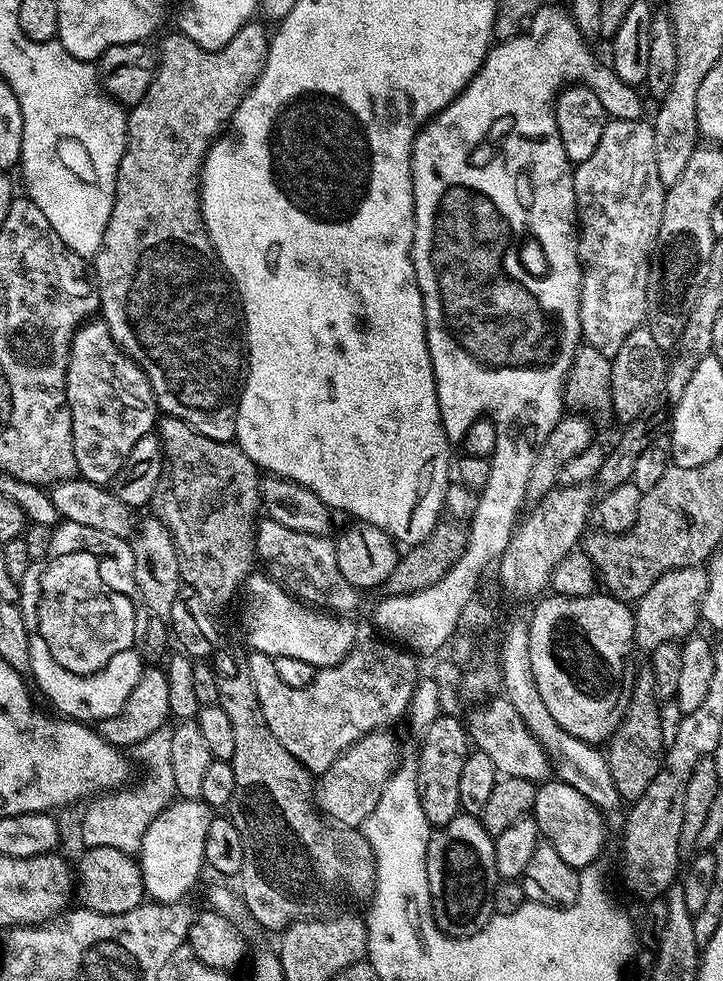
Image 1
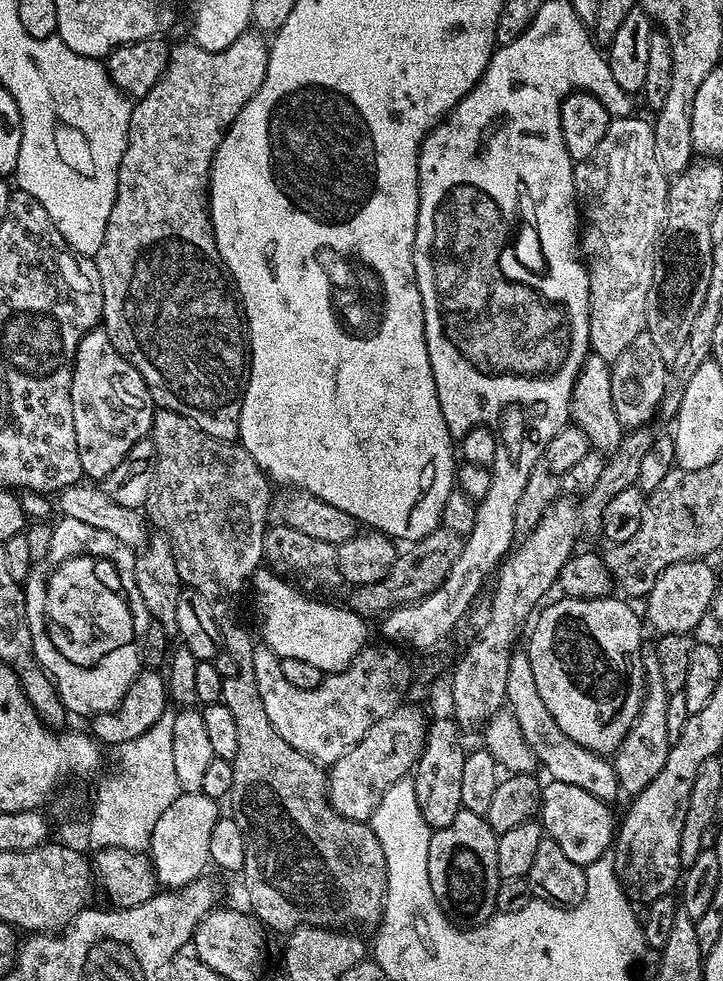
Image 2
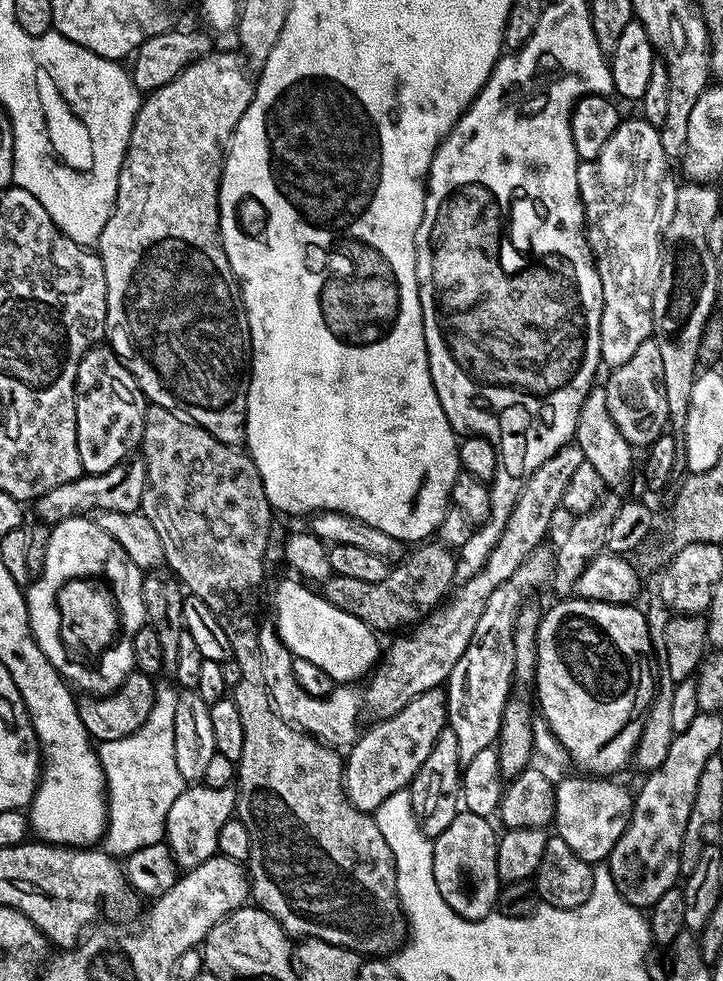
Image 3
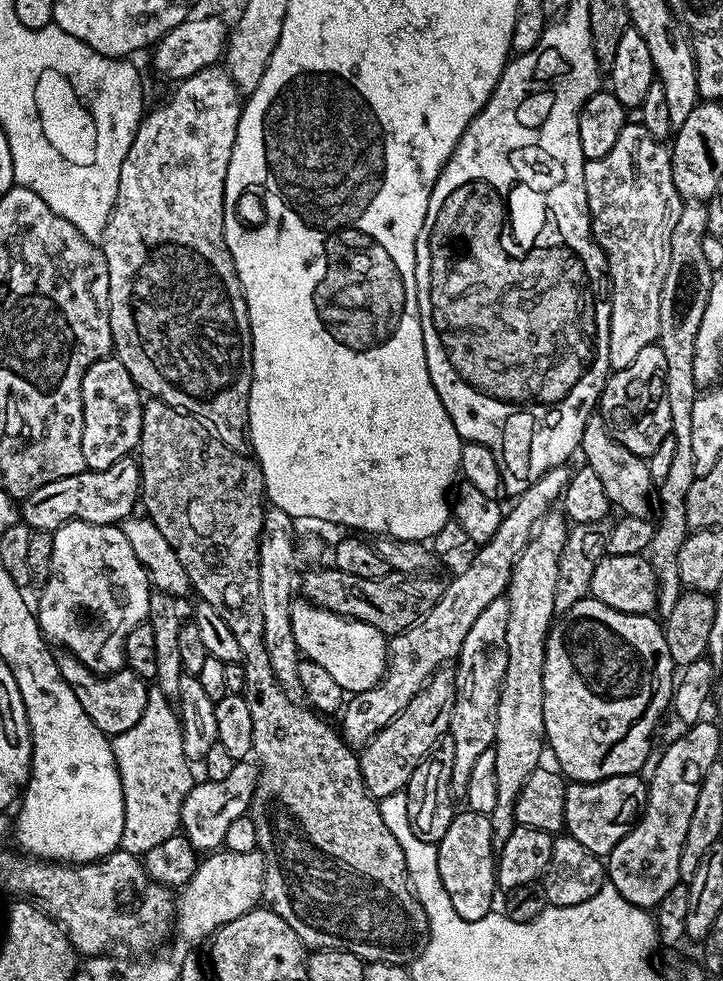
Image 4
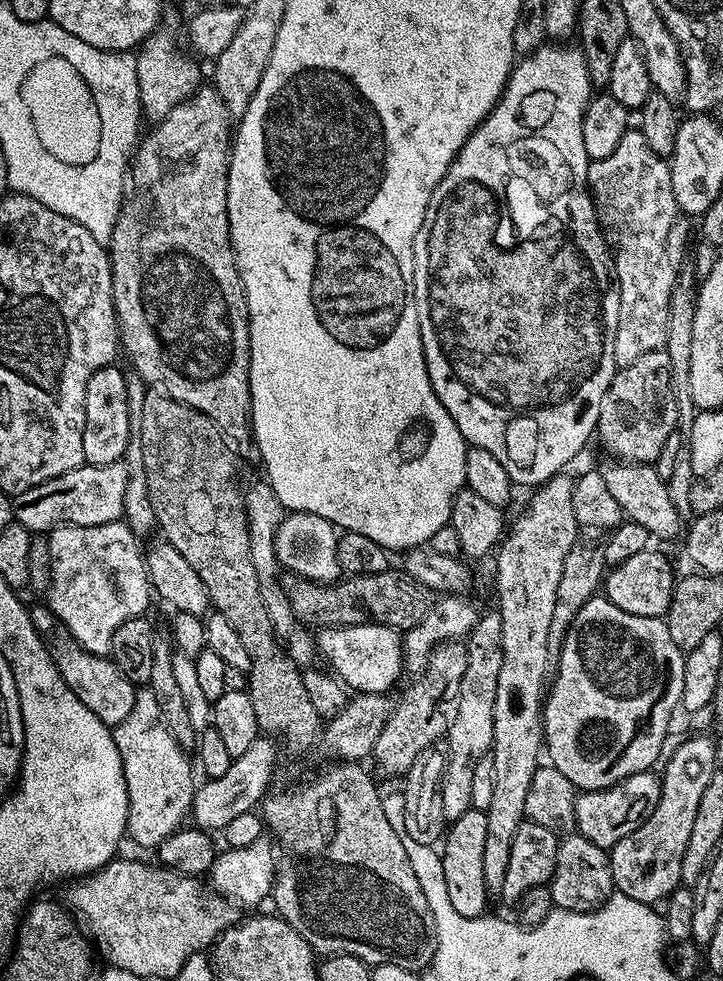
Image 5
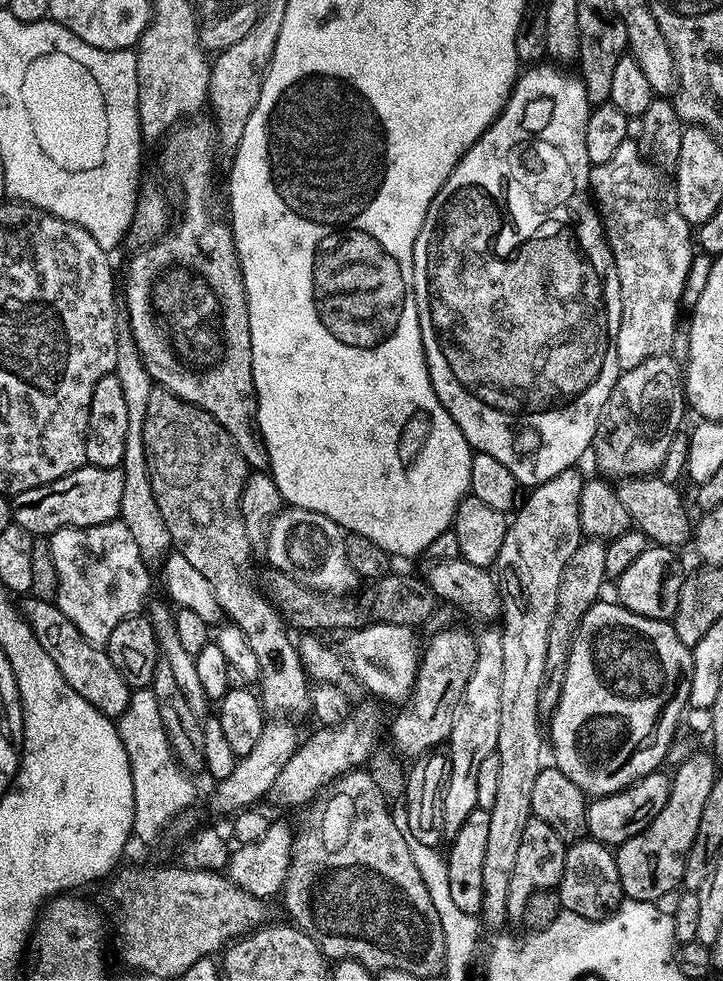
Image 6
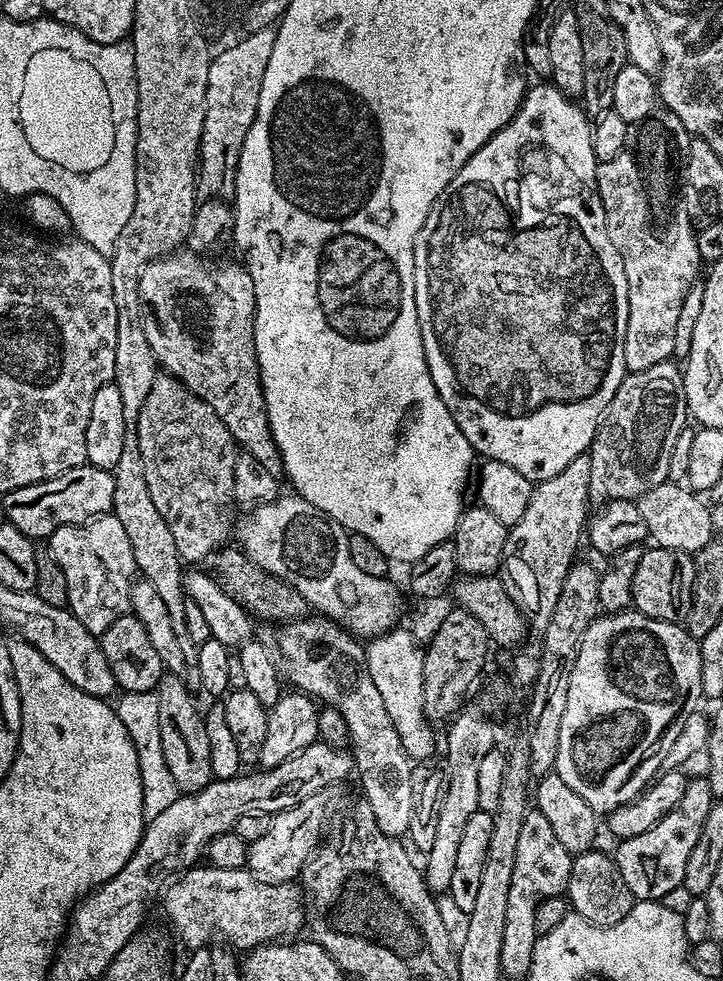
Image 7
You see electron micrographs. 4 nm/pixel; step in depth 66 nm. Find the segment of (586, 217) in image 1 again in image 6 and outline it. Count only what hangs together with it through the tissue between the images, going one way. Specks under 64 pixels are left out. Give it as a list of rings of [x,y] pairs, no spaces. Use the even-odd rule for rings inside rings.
[[[632,138],[618,146],[610,162],[591,165],[588,174],[590,195],[612,248],[622,290],[622,322],[618,322],[616,339],[621,372],[634,370],[646,358],[667,356],[673,351],[676,319],[682,315],[680,299],[694,255],[689,229],[680,226],[675,232],[664,217],[659,178],[657,169],[645,160],[639,143]]]

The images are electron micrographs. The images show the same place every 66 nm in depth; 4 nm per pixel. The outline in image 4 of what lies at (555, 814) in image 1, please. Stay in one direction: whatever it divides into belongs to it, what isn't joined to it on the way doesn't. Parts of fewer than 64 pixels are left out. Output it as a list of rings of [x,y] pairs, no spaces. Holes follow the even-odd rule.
[[[639,775],[615,776],[589,784],[569,783],[566,787],[567,835],[573,836],[586,850],[595,856],[607,858],[626,838],[626,834],[639,820],[648,801],[648,785]]]

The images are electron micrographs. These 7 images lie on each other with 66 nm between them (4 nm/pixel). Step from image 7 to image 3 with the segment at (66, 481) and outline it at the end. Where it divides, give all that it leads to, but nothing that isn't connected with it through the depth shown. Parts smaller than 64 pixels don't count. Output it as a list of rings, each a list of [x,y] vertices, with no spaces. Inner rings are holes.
[[[133,454],[127,456],[122,463],[114,466],[114,470],[106,470],[106,474],[78,477],[74,482],[66,482],[62,486],[54,486],[46,494],[42,494],[34,501],[34,508],[41,521],[51,526],[59,520],[71,516],[82,516],[95,512],[139,512],[144,488],[148,484],[148,467],[143,455]]]

